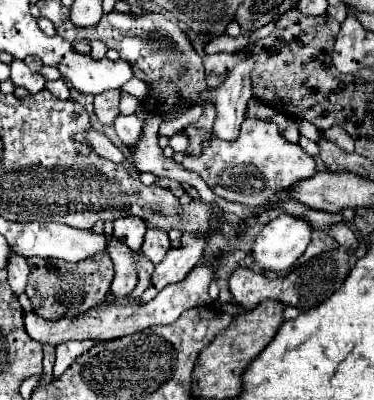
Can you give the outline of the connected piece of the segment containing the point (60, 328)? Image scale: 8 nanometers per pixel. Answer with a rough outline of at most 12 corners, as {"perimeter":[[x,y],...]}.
{"perimeter":[[195,266],[149,304],[91,308],[45,320],[25,314],[41,344],[113,340],[207,306],[211,266]]}

